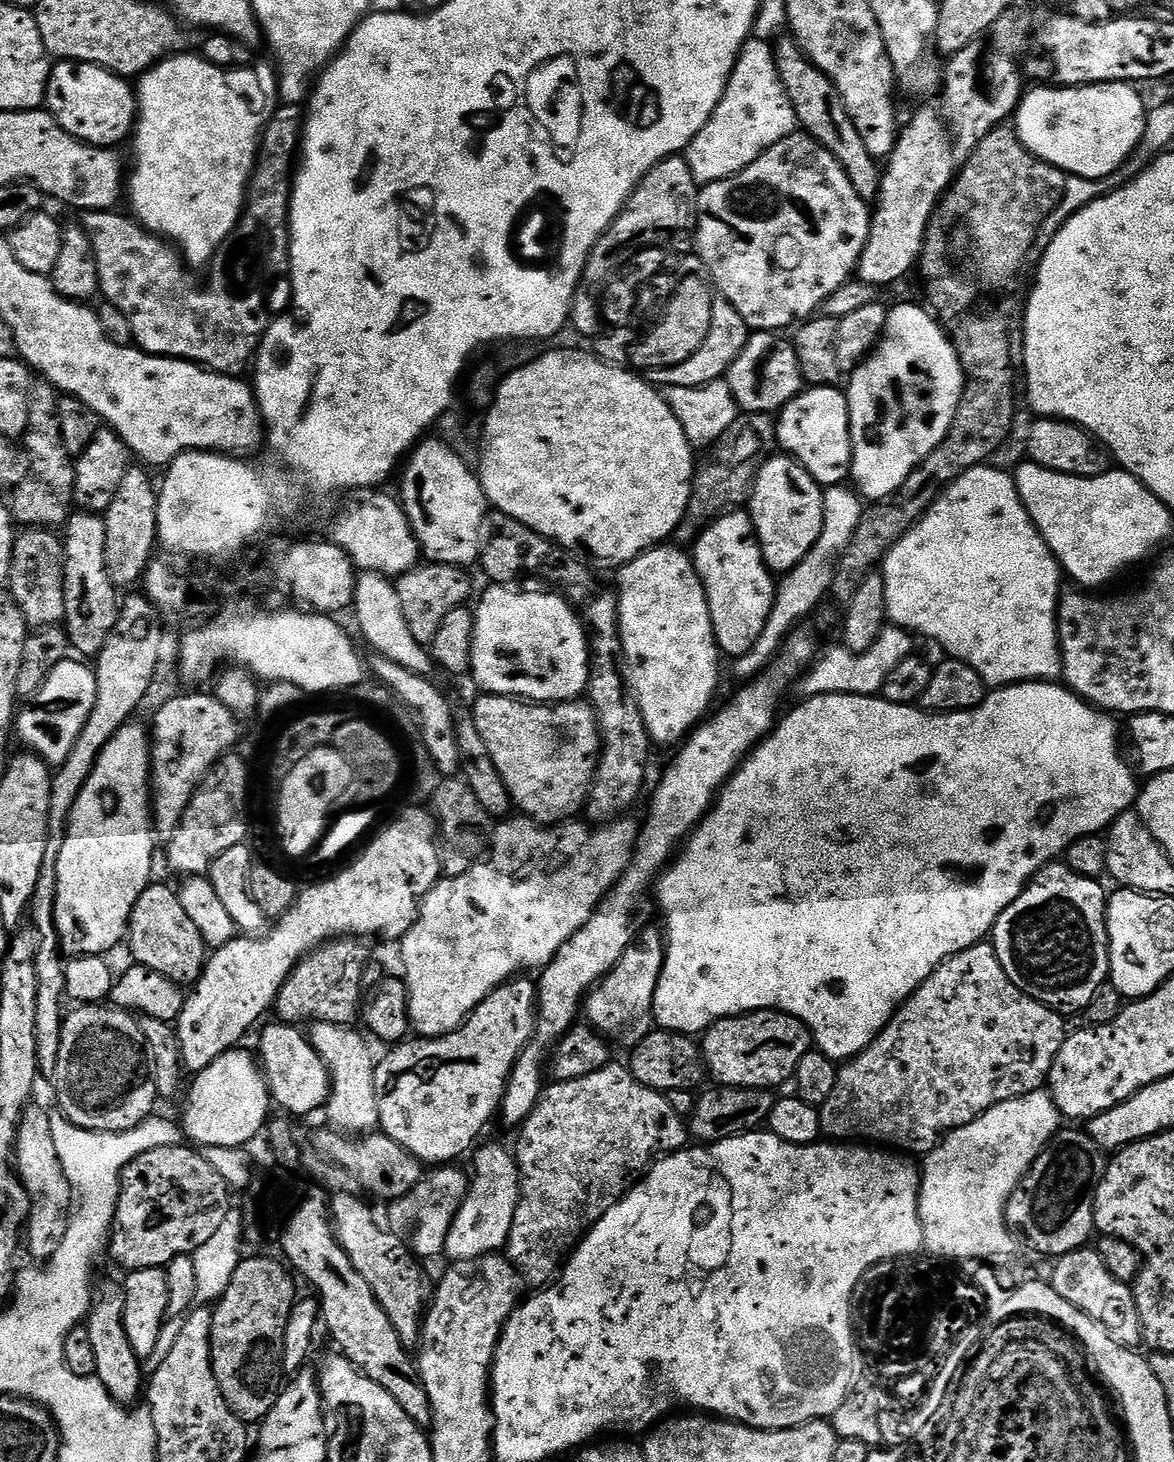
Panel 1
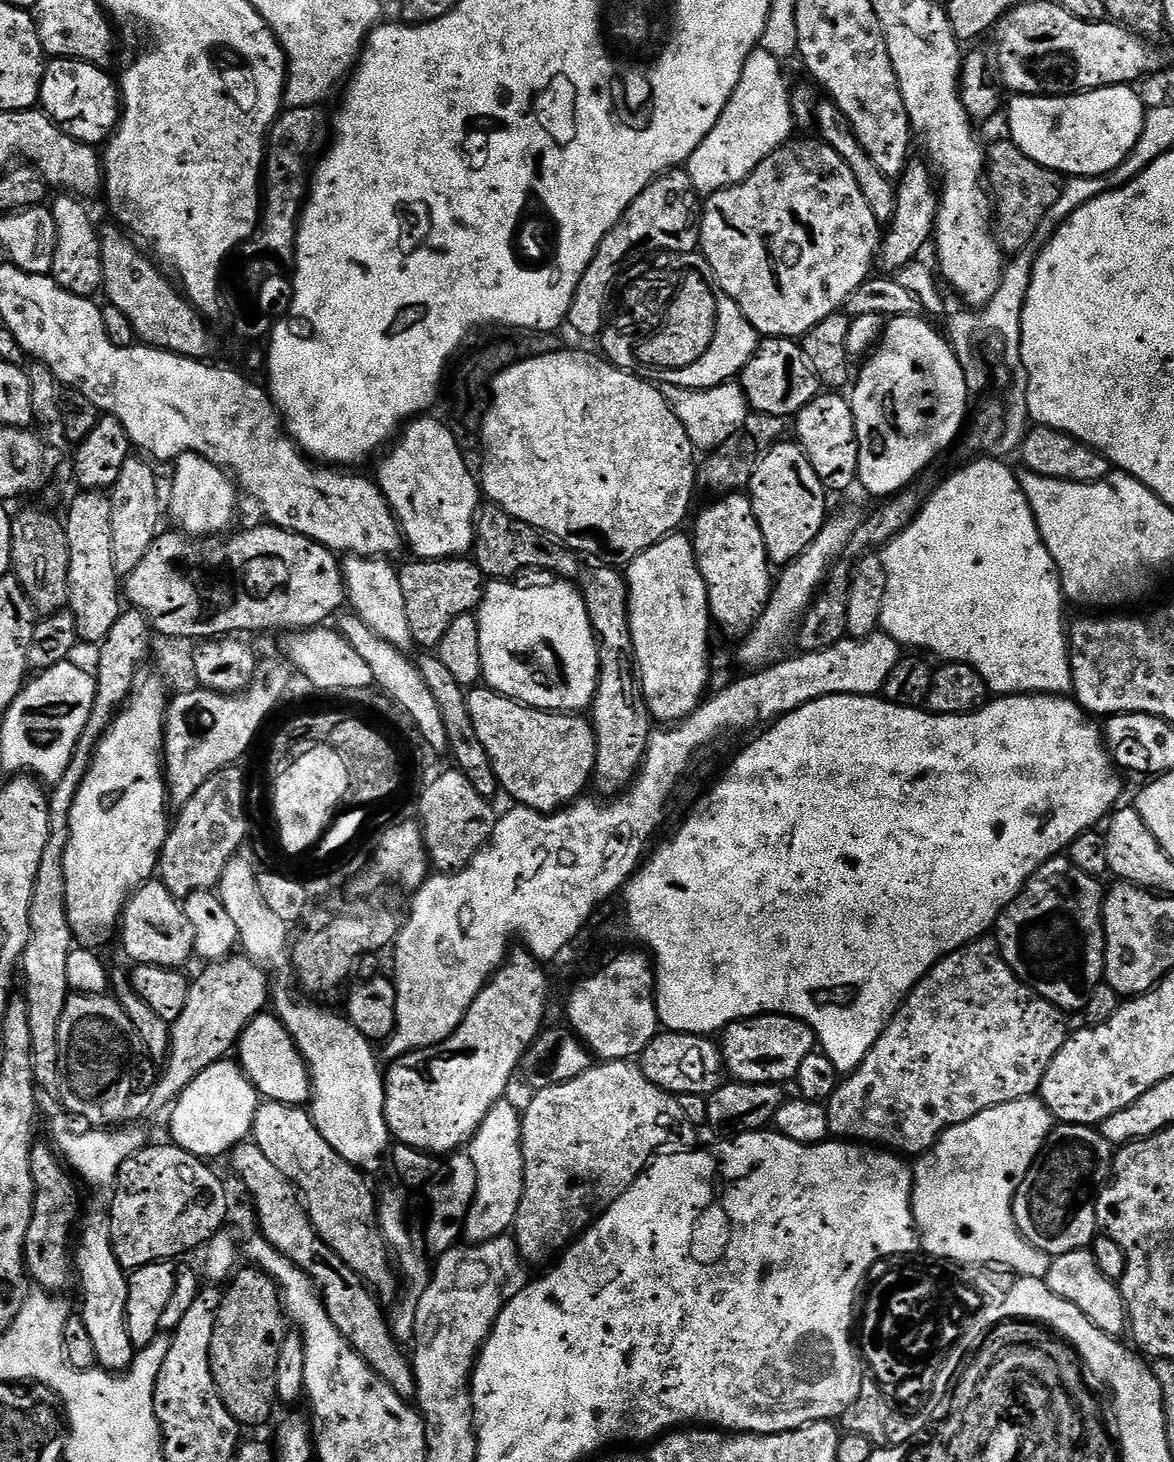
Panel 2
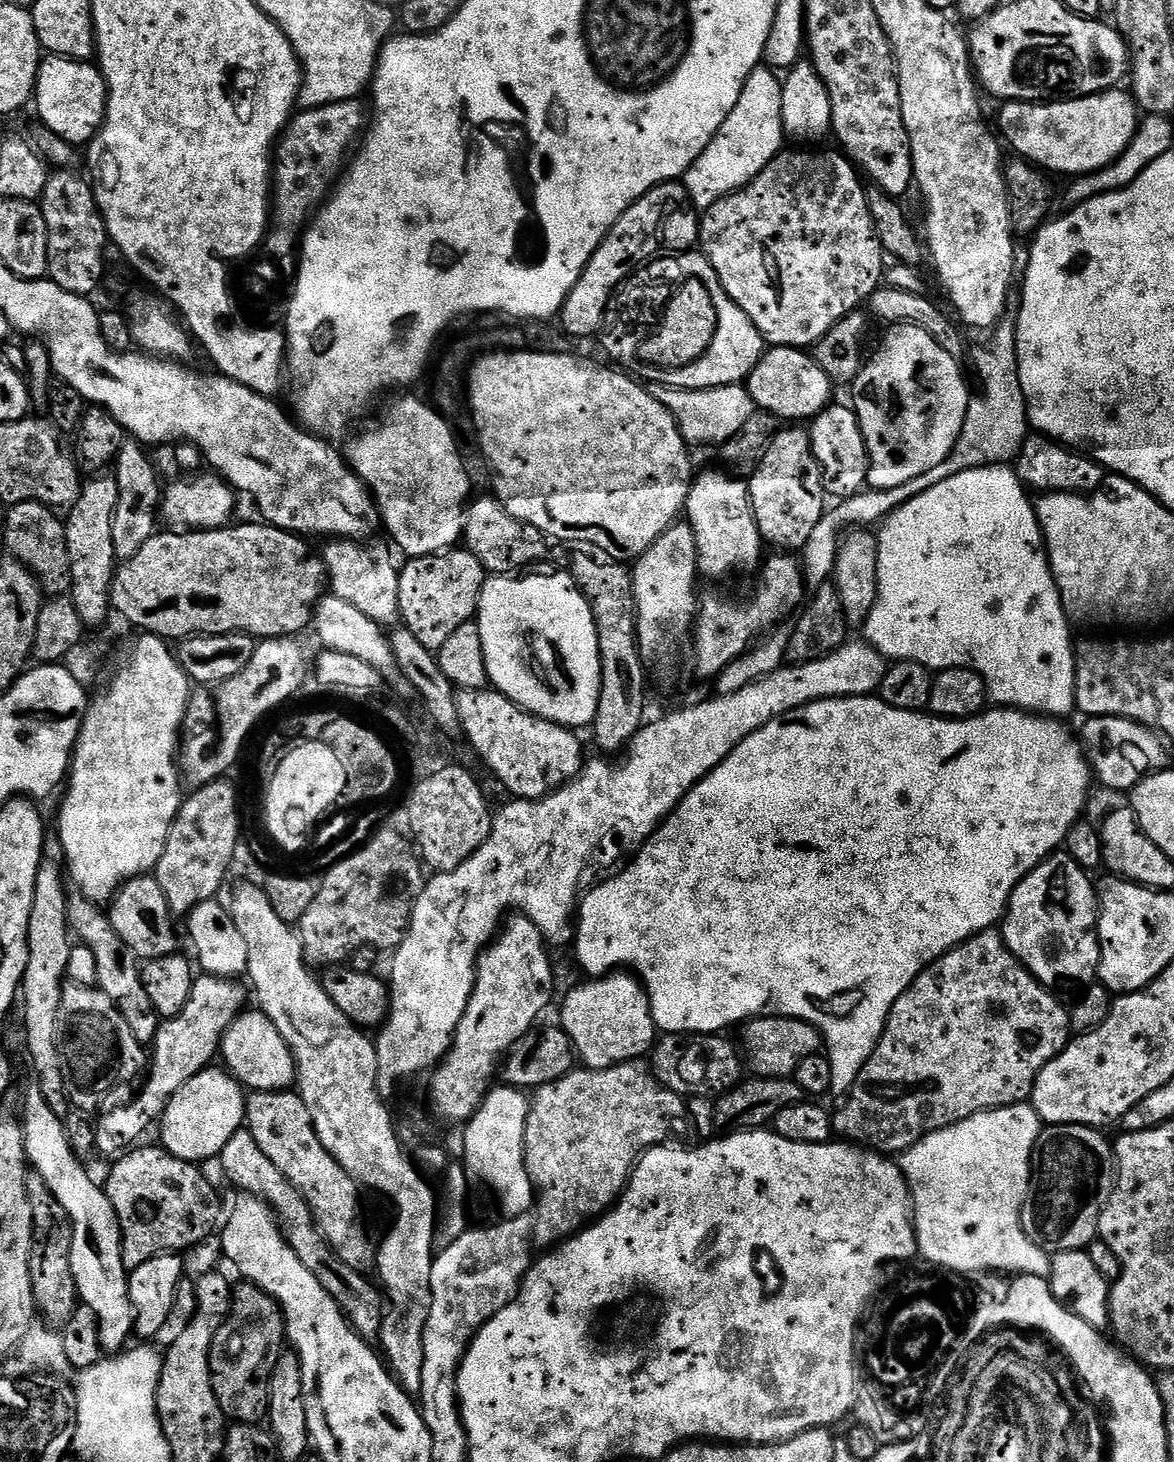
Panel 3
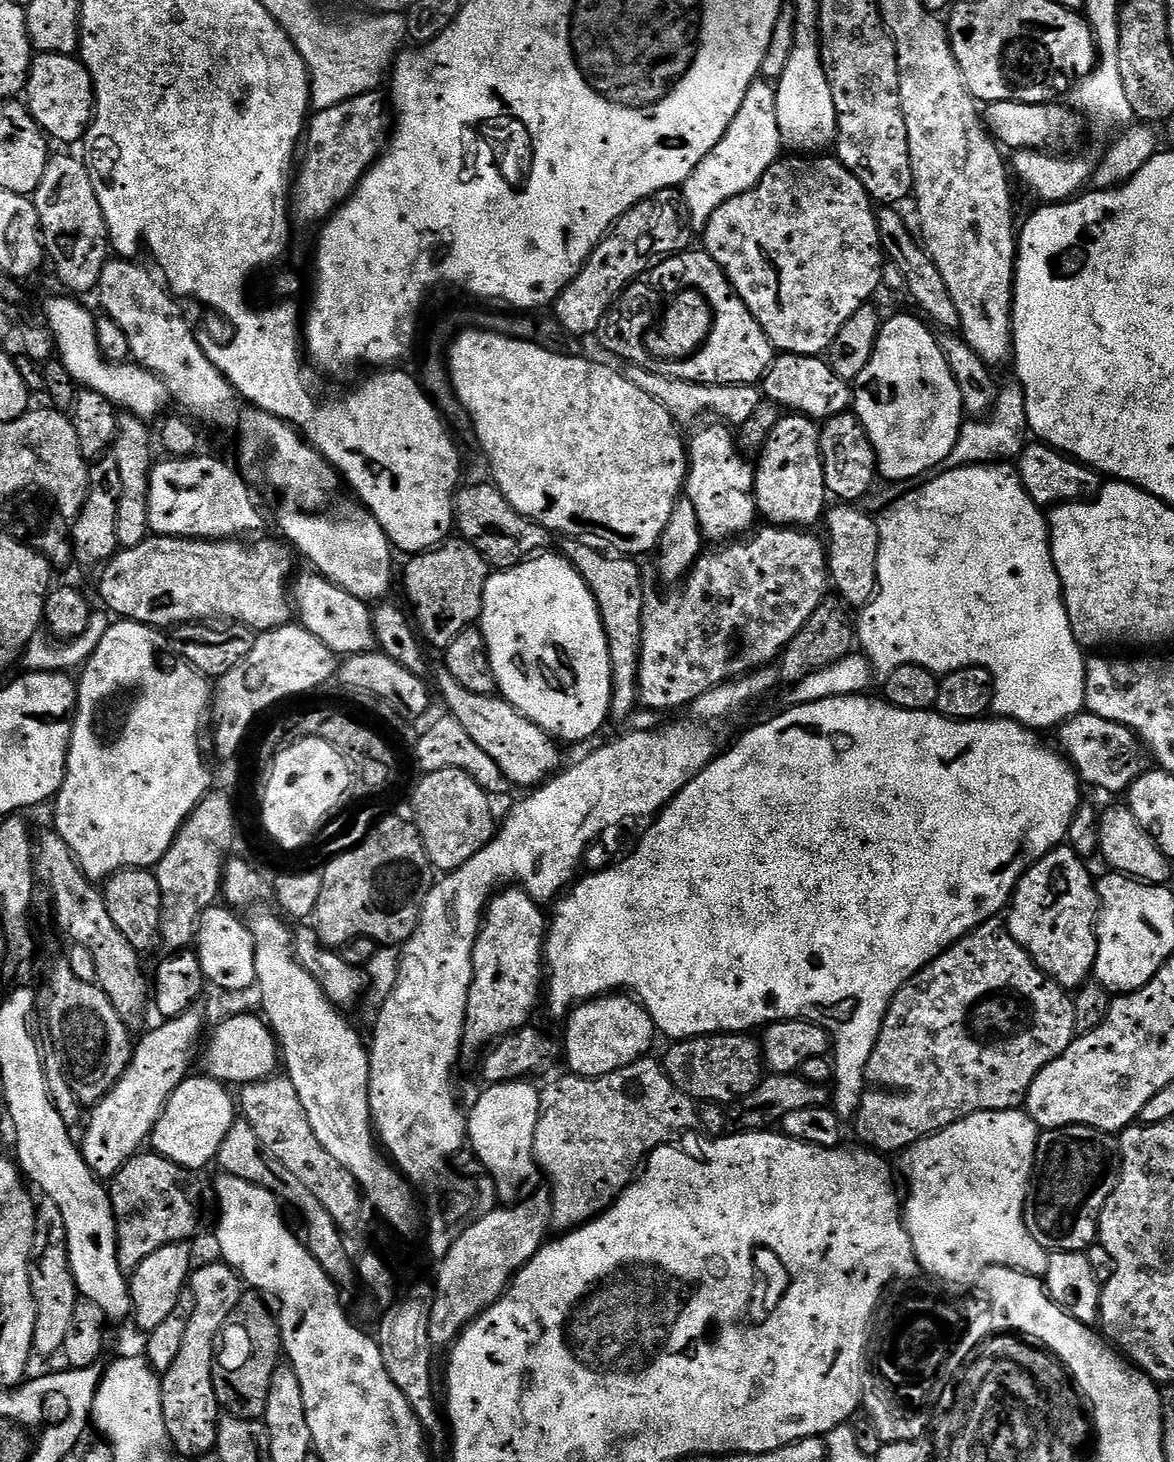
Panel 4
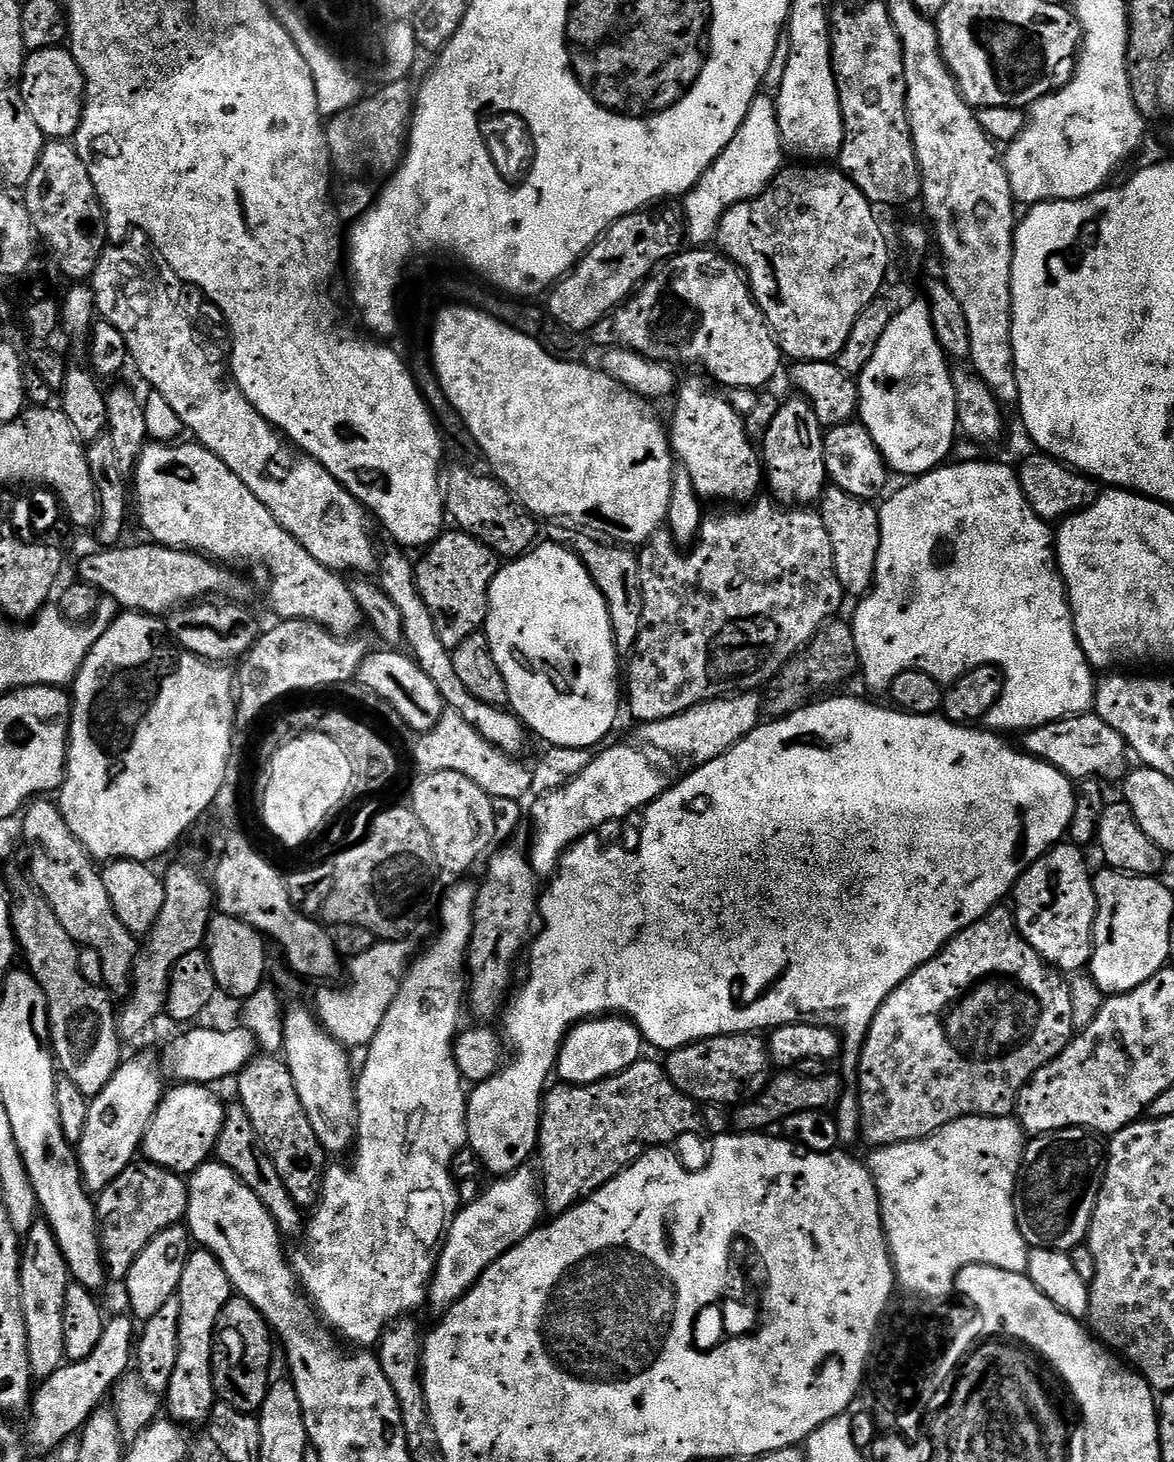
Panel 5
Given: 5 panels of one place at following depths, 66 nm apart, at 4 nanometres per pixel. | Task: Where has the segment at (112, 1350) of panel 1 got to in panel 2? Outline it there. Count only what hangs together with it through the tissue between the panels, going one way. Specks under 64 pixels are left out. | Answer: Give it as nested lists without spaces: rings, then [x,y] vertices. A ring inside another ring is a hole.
[[[92,1212],[86,1216],[78,1228],[78,1247],[74,1252],[74,1268],[78,1273],[78,1280],[80,1276],[80,1288],[84,1291],[82,1315],[86,1331],[90,1333],[90,1342],[94,1345],[97,1365],[106,1372],[123,1374],[128,1371],[137,1353],[126,1330],[128,1276],[112,1249],[112,1222],[109,1213]]]

